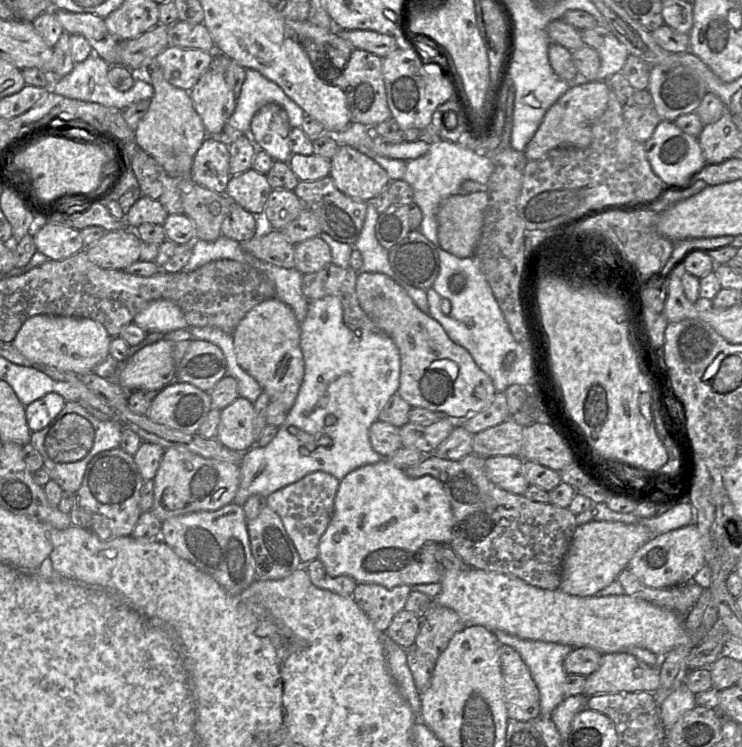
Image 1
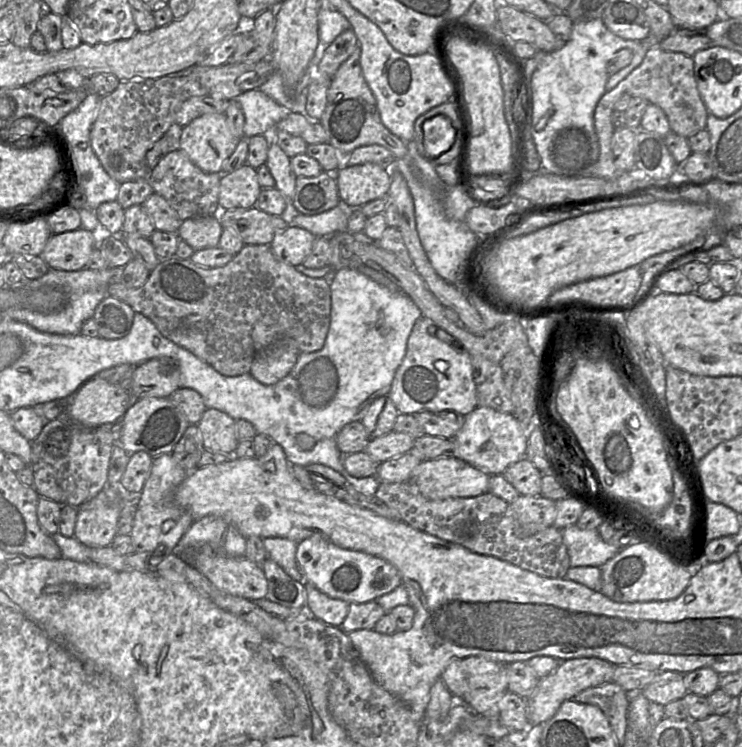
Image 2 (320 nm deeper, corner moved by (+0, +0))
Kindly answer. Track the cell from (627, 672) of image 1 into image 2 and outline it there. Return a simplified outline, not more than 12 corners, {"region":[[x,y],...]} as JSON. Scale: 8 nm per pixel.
{"region":[[561,661],[527,699],[529,725],[545,723],[582,690],[613,682],[617,665]]}

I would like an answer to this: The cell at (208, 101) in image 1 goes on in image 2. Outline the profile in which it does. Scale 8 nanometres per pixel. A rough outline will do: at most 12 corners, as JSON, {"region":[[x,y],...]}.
{"region":[[225,114],[182,128],[179,148],[202,171],[221,174],[240,139]]}

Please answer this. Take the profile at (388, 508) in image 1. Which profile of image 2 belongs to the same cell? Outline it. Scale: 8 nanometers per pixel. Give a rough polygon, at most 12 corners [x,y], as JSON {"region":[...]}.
{"region":[[322,534],[299,542],[308,582],[348,603],[402,584],[391,563]]}

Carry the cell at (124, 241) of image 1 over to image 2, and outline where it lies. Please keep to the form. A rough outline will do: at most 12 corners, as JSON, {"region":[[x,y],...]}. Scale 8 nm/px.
{"region":[[99,232],[52,234],[40,257],[53,269],[84,269]]}

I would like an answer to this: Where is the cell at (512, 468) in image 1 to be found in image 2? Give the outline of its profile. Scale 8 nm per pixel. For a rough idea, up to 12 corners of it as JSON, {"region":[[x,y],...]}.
{"region":[[456,457],[424,460],[408,481],[432,500],[475,497],[490,475]]}

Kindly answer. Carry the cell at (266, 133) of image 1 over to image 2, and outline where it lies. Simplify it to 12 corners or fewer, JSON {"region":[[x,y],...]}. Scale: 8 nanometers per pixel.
{"region":[[271,141],[265,163],[290,202],[297,175],[291,158]]}

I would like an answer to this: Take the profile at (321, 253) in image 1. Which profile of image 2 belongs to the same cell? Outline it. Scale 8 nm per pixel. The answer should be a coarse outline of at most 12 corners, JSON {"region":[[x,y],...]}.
{"region":[[288,226],[270,247],[278,260],[297,266],[316,238]]}

